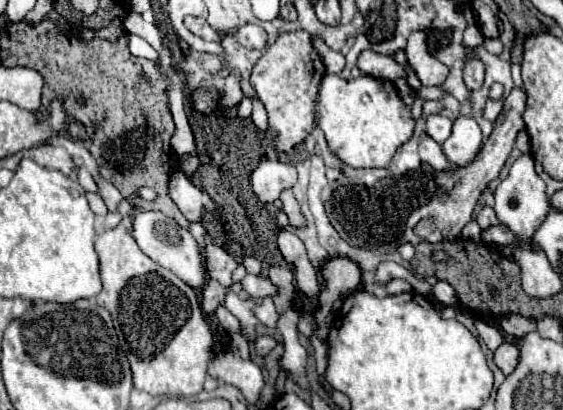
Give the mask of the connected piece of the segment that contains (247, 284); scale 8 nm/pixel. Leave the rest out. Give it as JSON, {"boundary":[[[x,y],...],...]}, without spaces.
{"boundary":[[[246,275],[240,283],[242,289],[252,297],[272,297],[276,293],[276,287],[270,283],[270,279],[264,279],[260,275]]]}

